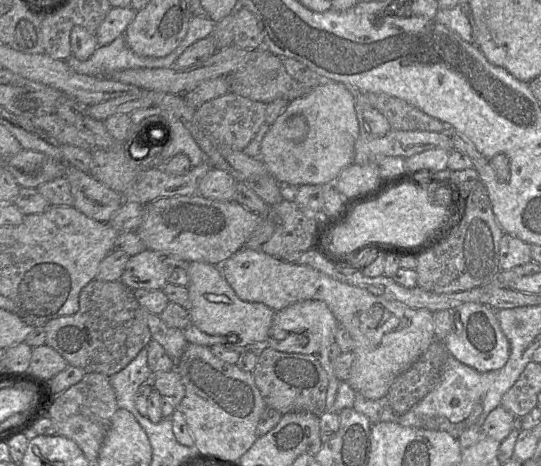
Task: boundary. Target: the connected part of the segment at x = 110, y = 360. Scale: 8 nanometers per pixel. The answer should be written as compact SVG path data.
M120 280L90 281L80 292L79 309L73 315L48 321L43 327L46 344L56 350L68 363L85 373L111 376L125 368L146 347L151 333L144 309L131 290Z

